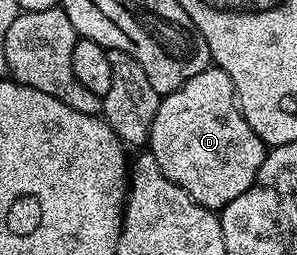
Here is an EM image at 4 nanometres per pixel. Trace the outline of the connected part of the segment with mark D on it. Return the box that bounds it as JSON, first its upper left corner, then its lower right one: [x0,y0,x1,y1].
[147,65,266,213]

